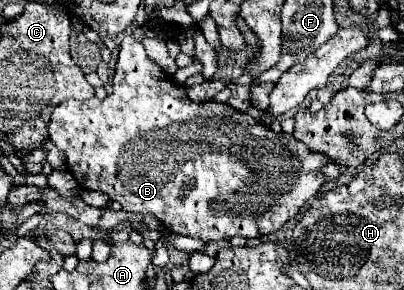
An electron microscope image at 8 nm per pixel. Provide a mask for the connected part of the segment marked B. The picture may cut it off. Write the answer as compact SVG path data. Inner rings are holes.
M125 35L119 45L113 93L103 101L91 97L85 101L69 99L59 103L51 113L49 139L65 153L67 167L83 189L107 193L123 211L151 213L169 231L203 241L231 239L235 235L255 239L277 231L317 195L325 183L319 169L331 163L325 155L309 151L293 135L275 133L229 105L189 101L185 89L175 85L163 69L147 57L145 47L133 35ZM185 177L195 179L195 189L183 189Z

